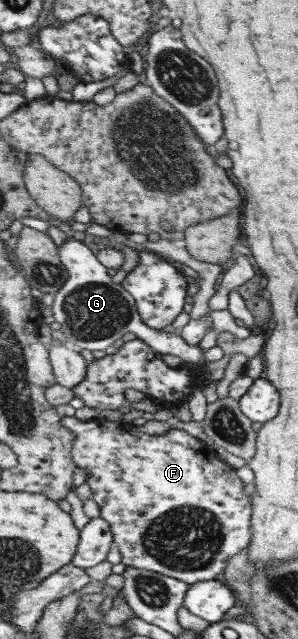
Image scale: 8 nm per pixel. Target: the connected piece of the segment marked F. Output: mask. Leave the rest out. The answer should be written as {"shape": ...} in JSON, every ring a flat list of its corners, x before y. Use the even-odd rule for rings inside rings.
{"shape":[[63,416,62,422,75,434,73,461,89,472,87,484,93,490,92,499,100,507,100,516,109,521,113,529,121,563,125,566,157,571,192,585,220,578,229,561,251,546,252,495,245,492,246,484,237,476,237,469,220,460,211,443,204,444,179,429,151,435,122,421,81,421,74,416]]}

